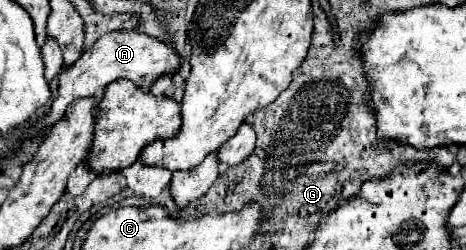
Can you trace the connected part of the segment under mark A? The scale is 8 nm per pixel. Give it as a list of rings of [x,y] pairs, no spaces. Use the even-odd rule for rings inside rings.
[[[135,30],[109,32],[109,34],[101,36],[89,50],[85,50],[81,54],[81,58],[77,60],[77,64],[65,68],[59,74],[59,86],[57,86],[59,94],[53,100],[49,112],[41,120],[37,120],[37,124],[31,126],[31,130],[21,140],[39,136],[43,130],[49,130],[55,122],[59,122],[65,116],[65,110],[73,100],[77,100],[77,98],[101,98],[101,92],[105,90],[105,86],[111,84],[113,80],[125,78],[125,80],[131,80],[135,86],[145,86],[145,84],[149,86],[161,74],[175,70],[177,64],[179,64],[179,56],[169,46],[165,46],[165,42],[161,42],[157,38],[139,34]]]

